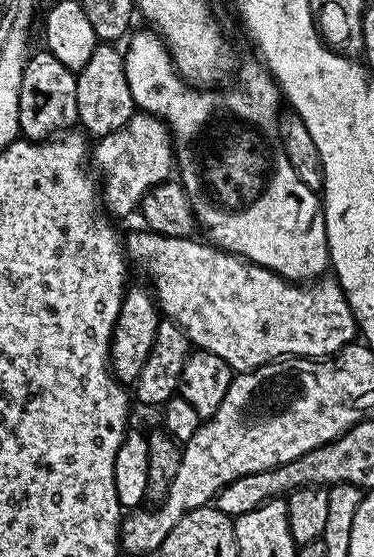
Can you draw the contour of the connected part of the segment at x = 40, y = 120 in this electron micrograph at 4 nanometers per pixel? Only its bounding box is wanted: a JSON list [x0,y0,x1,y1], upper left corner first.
[19,51,78,141]

